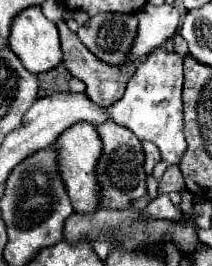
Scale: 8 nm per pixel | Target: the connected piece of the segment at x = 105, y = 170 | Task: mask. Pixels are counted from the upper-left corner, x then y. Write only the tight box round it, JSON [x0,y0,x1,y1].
[96,121,146,209]

